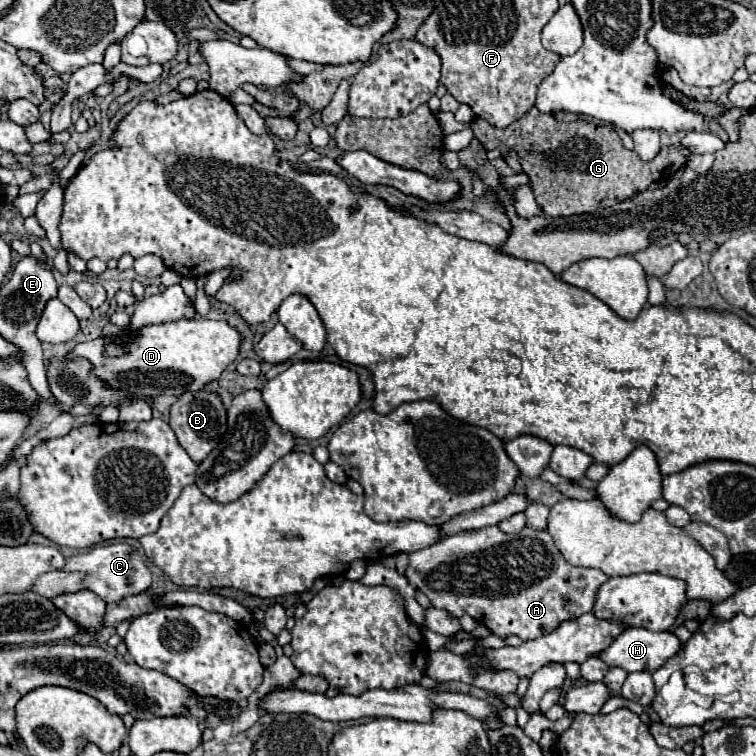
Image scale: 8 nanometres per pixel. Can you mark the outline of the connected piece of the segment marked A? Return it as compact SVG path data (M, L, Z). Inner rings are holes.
M496 525L470 533L454 533L442 537L430 547L410 553L408 559L410 563L404 577L414 589L422 591L436 609L446 609L454 617L470 615L500 639L518 635L524 641L532 641L534 637L552 633L562 621L572 621L582 613L590 613L598 587L608 579L598 569L570 565L556 549L548 531L536 531L530 527L524 527L516 535L502 533Z

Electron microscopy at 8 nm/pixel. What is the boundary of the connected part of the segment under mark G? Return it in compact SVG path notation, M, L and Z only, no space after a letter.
M532 107L506 129L496 129L482 119L474 119L464 125L454 119L454 113L440 111L436 117L446 135L468 127L484 149L498 149L502 153L502 159L506 159L510 149L516 149L518 161L524 173L530 177L538 203L546 203L540 207L548 217L594 213L602 199L628 199L640 191L646 191L652 183L668 181L688 161L680 153L682 145L664 147L652 161L642 161L634 151L628 151L622 145L618 133L610 123L592 123L584 119L558 123L554 115L540 113L536 107Z

